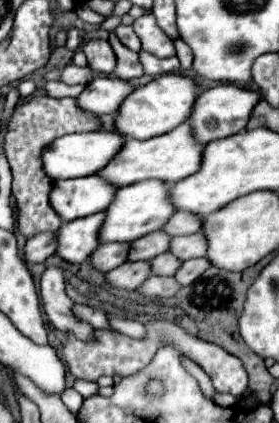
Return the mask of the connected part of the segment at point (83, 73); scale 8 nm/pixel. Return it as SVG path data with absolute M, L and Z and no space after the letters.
M67 65L63 71L61 71L61 77L59 77L63 83L67 85L77 85L77 83L83 83L87 85L91 79L93 79L93 73L89 67L75 67L75 65Z

